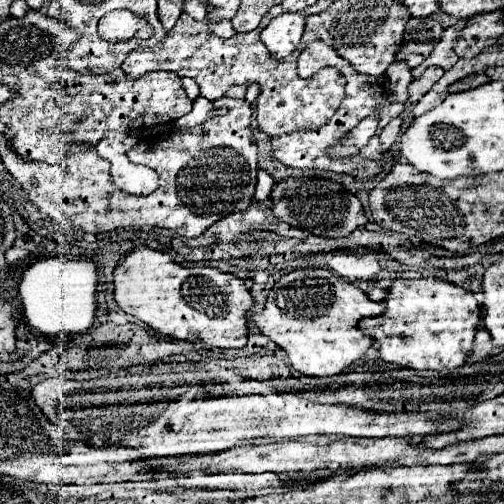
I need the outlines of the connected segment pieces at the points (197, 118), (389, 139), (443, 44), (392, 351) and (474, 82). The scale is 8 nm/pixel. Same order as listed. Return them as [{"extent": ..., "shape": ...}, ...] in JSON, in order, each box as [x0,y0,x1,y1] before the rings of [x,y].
[{"extent":[176,97,226,129],"shape":[[[198,97],[198,99],[194,101],[194,109],[192,109],[188,115],[180,117],[176,123],[178,123],[180,129],[198,127],[200,123],[204,123],[204,121],[208,121],[208,119],[216,115],[222,115],[222,113],[226,113],[226,109],[215,109],[214,105],[212,105],[208,99]]]},{"extent":[380,111,404,149],"shape":[[[402,111],[396,119],[392,119],[392,121],[382,129],[380,141],[382,141],[384,149],[388,149],[388,147],[392,147],[392,145],[396,143],[396,137],[398,137],[398,133],[400,133],[400,129],[402,129],[402,123],[404,123],[404,111]]]},{"extent":[412,21,464,79],"shape":[[[458,21],[456,25],[444,29],[444,35],[442,39],[438,41],[438,47],[434,47],[434,51],[428,55],[428,59],[424,63],[420,63],[418,67],[412,69],[412,79],[418,79],[430,65],[438,65],[442,69],[448,69],[450,65],[454,65],[458,61],[458,55],[454,53],[454,43],[458,39],[458,33],[460,29],[464,27],[464,21]]]},{"extent":[360,279,482,371],"shape":[[[396,279],[384,305],[384,315],[362,319],[360,329],[376,339],[384,361],[408,369],[452,371],[464,365],[474,335],[482,327],[482,313],[474,293],[444,279]]]},{"extent":[450,75,490,93],"shape":[[[470,75],[470,77],[466,77],[466,79],[460,79],[458,83],[454,83],[454,85],[450,87],[450,93],[460,93],[460,91],[468,91],[468,89],[480,87],[480,85],[488,83],[488,81],[490,81],[490,77],[486,77],[486,75]]]}]

